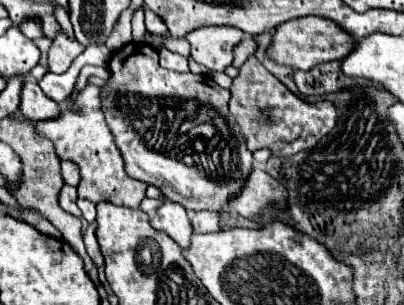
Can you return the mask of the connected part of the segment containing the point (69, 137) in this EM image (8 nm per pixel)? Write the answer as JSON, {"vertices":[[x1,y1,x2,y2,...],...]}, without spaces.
{"vertices":[[88,85,82,95,76,97,76,111,62,111,56,119,48,119,44,123,32,123,36,135,46,137,52,141,58,159,74,161,80,167,80,183,78,183,78,197,88,201,112,201,116,205,126,207,140,207,142,199,146,197,146,183,136,181,126,175,122,155,114,143,114,137,104,121,100,111,100,89]]}

